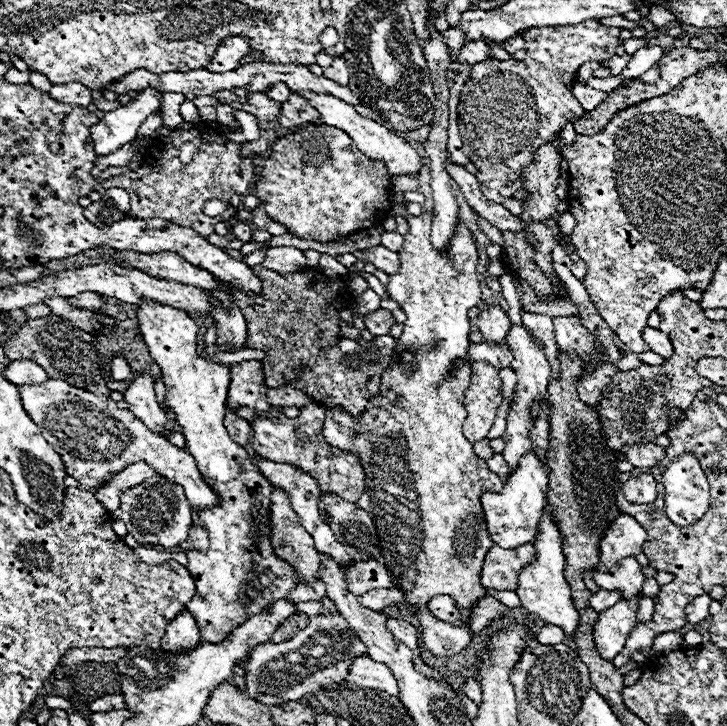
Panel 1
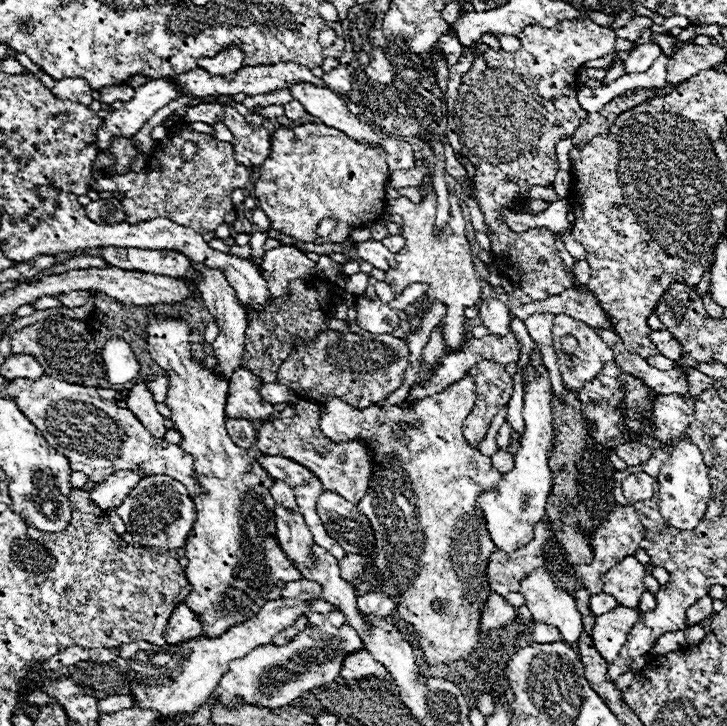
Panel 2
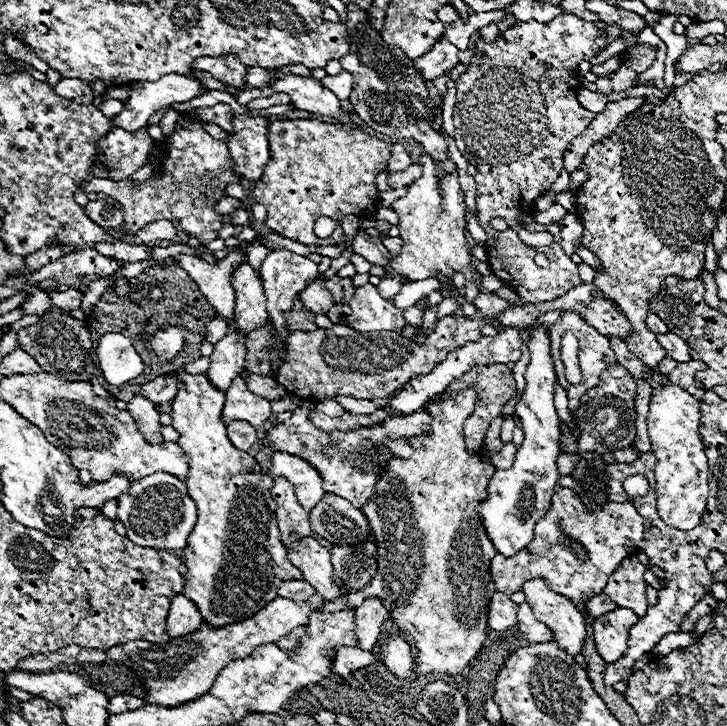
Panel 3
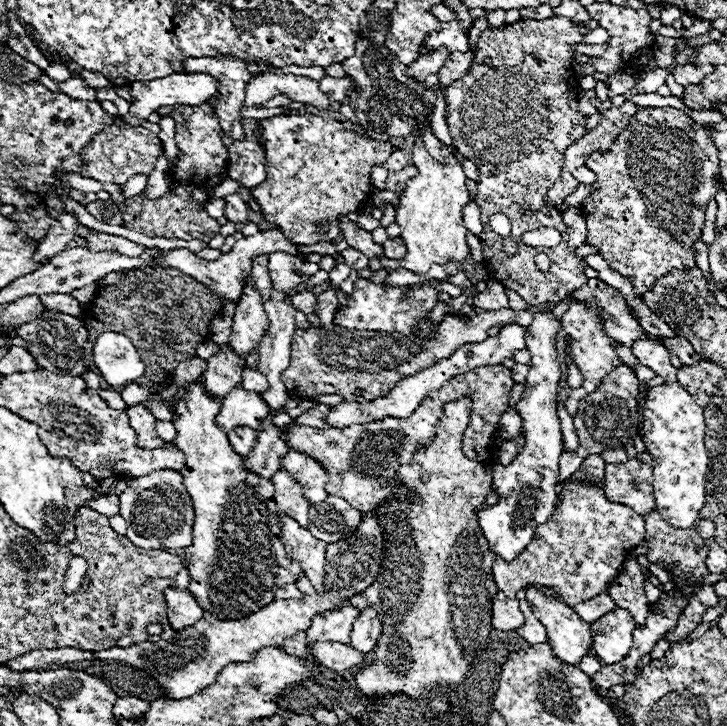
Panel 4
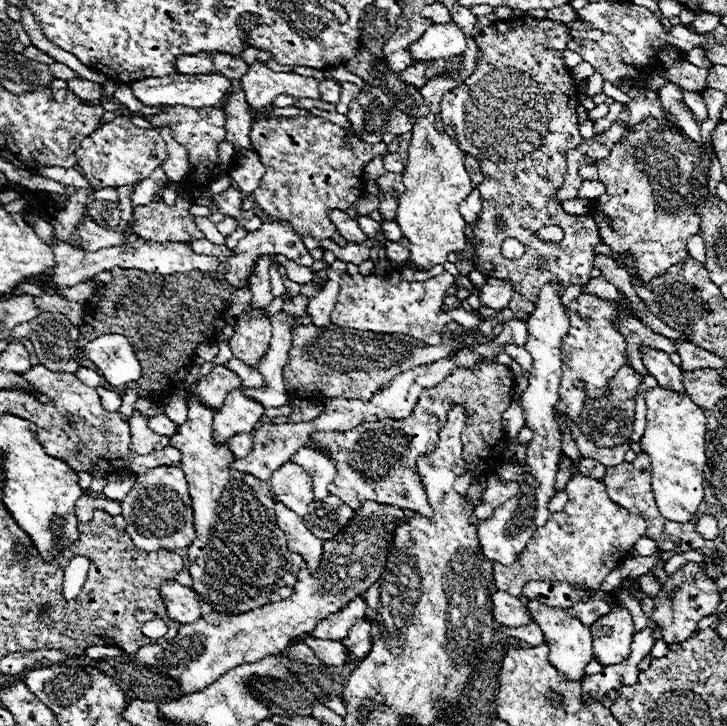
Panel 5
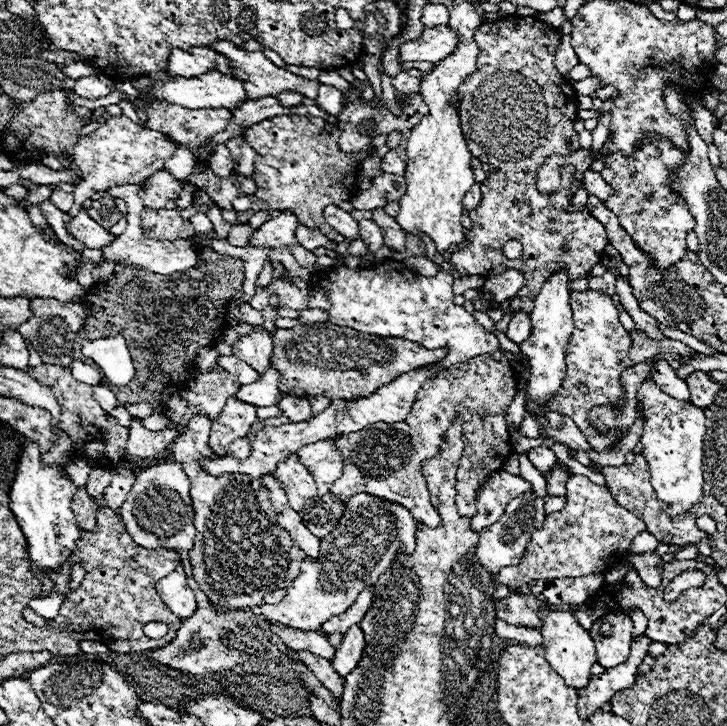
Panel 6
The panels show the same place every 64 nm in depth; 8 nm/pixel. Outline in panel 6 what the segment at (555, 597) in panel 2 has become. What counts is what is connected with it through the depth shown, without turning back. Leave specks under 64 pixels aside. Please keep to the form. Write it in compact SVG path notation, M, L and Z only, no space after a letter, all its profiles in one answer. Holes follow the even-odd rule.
M540 612L542 620L542 646L546 650L546 660L564 678L564 682L576 690L586 688L590 682L590 668L596 664L596 648L590 634L576 622L570 612Z

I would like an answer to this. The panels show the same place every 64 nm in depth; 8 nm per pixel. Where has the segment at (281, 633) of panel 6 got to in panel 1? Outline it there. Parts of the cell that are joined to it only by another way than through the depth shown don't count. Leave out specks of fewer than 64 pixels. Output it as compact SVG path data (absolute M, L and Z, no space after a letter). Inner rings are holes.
M358 656L352 660L346 680L358 684L360 688L386 690L390 696L398 696L398 686L390 668L386 664L374 662L370 656Z

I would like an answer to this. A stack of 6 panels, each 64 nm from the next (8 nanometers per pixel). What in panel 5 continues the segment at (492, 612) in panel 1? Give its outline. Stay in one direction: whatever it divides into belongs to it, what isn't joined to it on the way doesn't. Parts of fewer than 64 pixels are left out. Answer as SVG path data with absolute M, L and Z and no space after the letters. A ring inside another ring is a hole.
M500 590L492 596L492 612L494 612L496 624L510 626L510 628L526 626L532 622L530 610L520 602L520 598L508 596Z

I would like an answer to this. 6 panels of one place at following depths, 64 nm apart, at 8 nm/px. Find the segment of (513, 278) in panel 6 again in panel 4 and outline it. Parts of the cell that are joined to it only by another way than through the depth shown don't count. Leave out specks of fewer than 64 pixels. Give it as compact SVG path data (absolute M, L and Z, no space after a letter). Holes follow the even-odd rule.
M488 282L486 290L480 292L480 294L476 294L474 306L480 308L480 310L500 310L500 308L508 308L506 288L500 282Z

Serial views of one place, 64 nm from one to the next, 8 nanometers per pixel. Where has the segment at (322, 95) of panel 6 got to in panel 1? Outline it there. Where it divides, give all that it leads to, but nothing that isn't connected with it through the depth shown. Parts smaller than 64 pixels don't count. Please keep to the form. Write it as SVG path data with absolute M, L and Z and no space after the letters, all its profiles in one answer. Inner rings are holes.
M334 58L334 64L330 68L324 68L324 78L328 80L334 80L336 84L342 84L342 86L348 86L350 82L350 72L348 72L348 66L342 58Z

